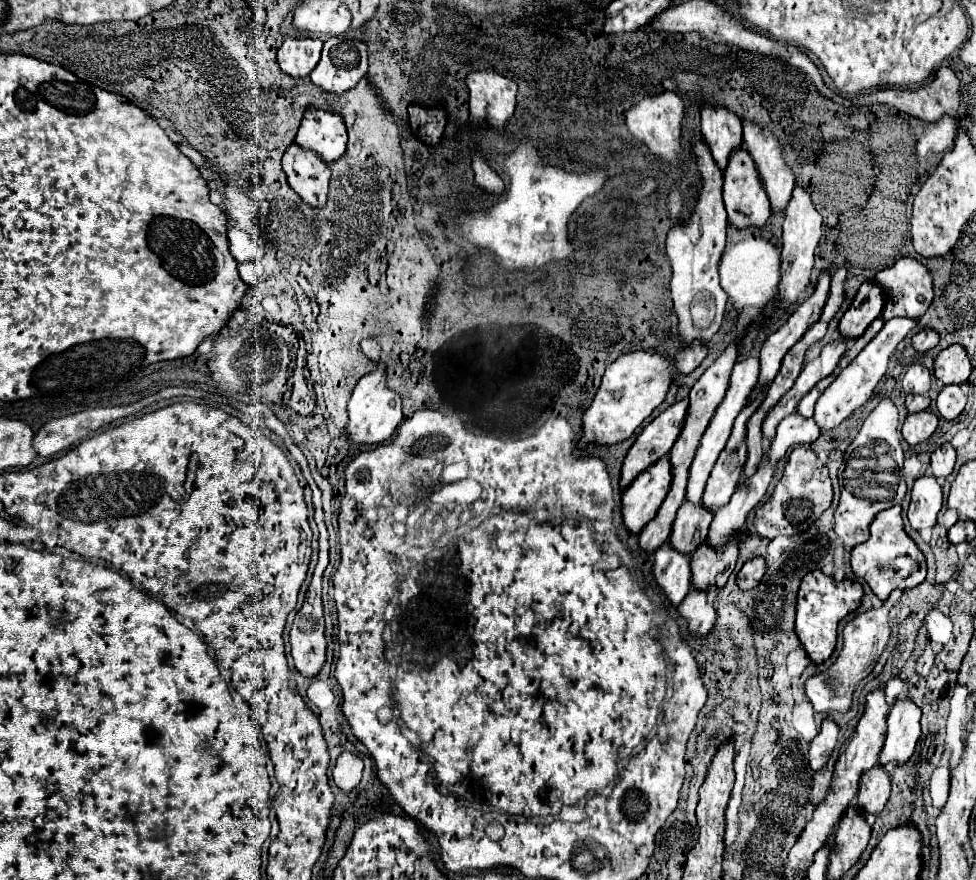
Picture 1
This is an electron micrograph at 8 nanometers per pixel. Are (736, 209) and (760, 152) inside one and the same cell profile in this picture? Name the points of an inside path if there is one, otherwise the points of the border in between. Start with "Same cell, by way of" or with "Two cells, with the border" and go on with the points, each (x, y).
Two cells, with the border (743, 147), (746, 148), (751, 159), (753, 159), (753, 163), (755, 163), (757, 173), (759, 174), (760, 186), (763, 186), (770, 202)

